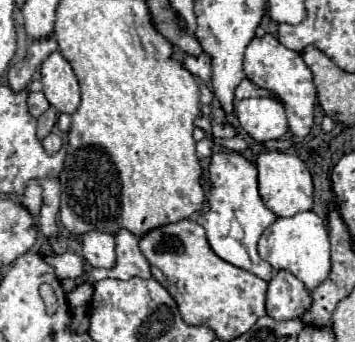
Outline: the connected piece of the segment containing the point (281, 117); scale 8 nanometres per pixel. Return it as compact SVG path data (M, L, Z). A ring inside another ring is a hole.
M242 99L236 103L236 115L242 129L258 143L274 141L288 133L284 107L276 99Z

